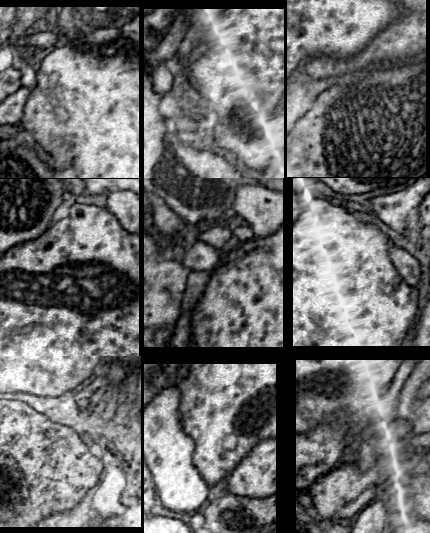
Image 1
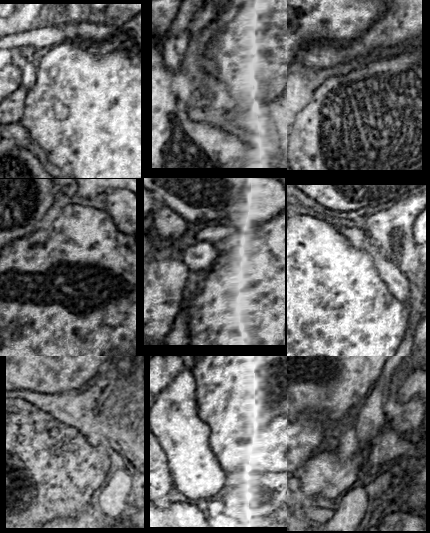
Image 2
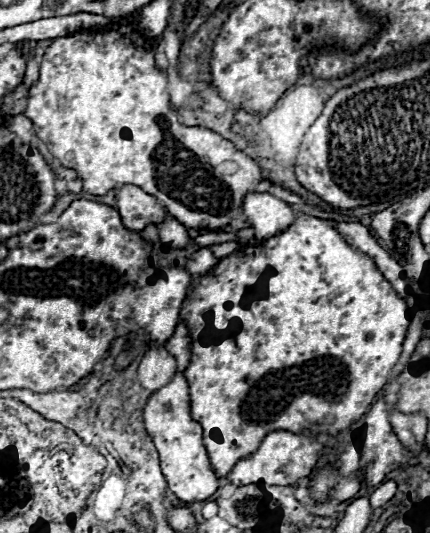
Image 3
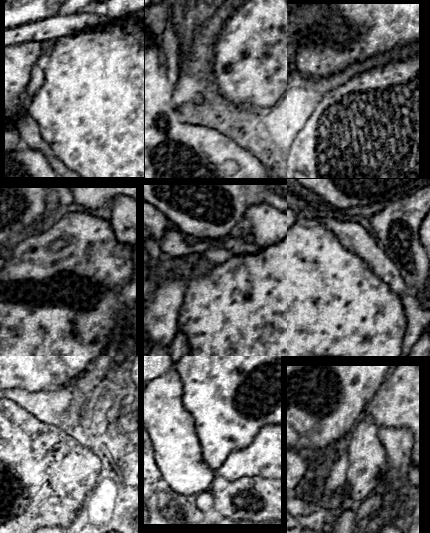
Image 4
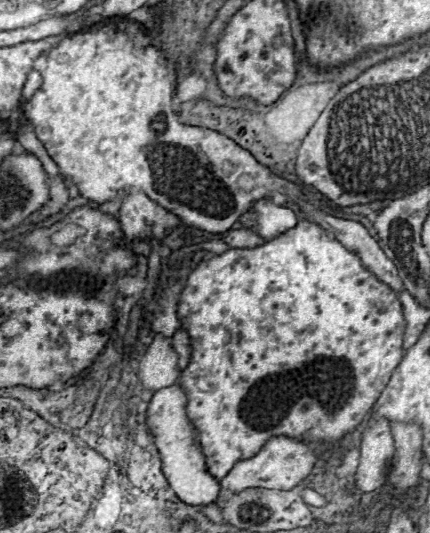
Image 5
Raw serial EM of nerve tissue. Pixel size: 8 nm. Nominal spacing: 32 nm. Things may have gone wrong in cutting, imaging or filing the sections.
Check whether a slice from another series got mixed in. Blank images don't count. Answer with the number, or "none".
none

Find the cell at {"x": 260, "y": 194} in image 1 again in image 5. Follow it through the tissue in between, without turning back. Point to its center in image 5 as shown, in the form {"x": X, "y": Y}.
{"x": 272, "y": 220}

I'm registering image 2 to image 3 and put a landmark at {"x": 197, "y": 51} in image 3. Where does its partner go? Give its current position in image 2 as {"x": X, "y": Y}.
{"x": 206, "y": 46}

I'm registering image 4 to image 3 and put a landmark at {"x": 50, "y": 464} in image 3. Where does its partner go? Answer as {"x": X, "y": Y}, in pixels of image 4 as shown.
{"x": 44, "y": 464}

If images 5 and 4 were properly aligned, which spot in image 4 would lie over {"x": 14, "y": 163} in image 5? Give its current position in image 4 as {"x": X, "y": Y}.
{"x": 19, "y": 162}

